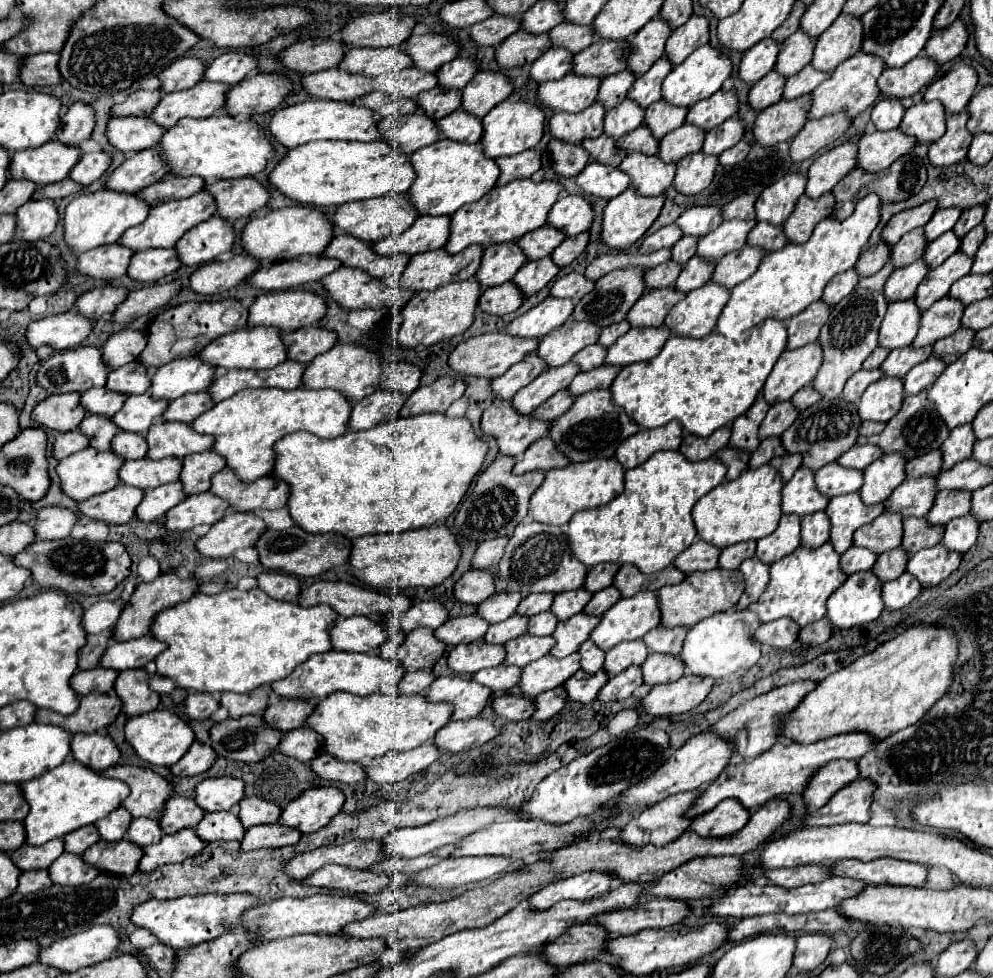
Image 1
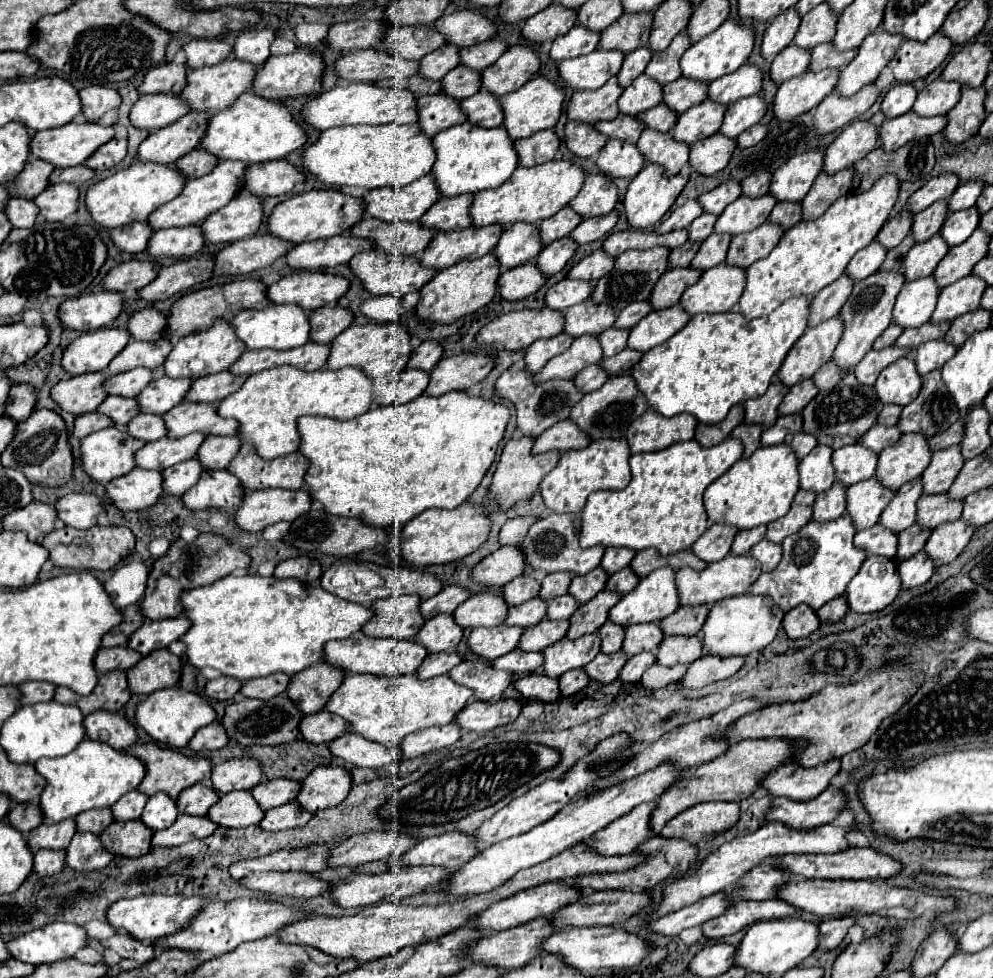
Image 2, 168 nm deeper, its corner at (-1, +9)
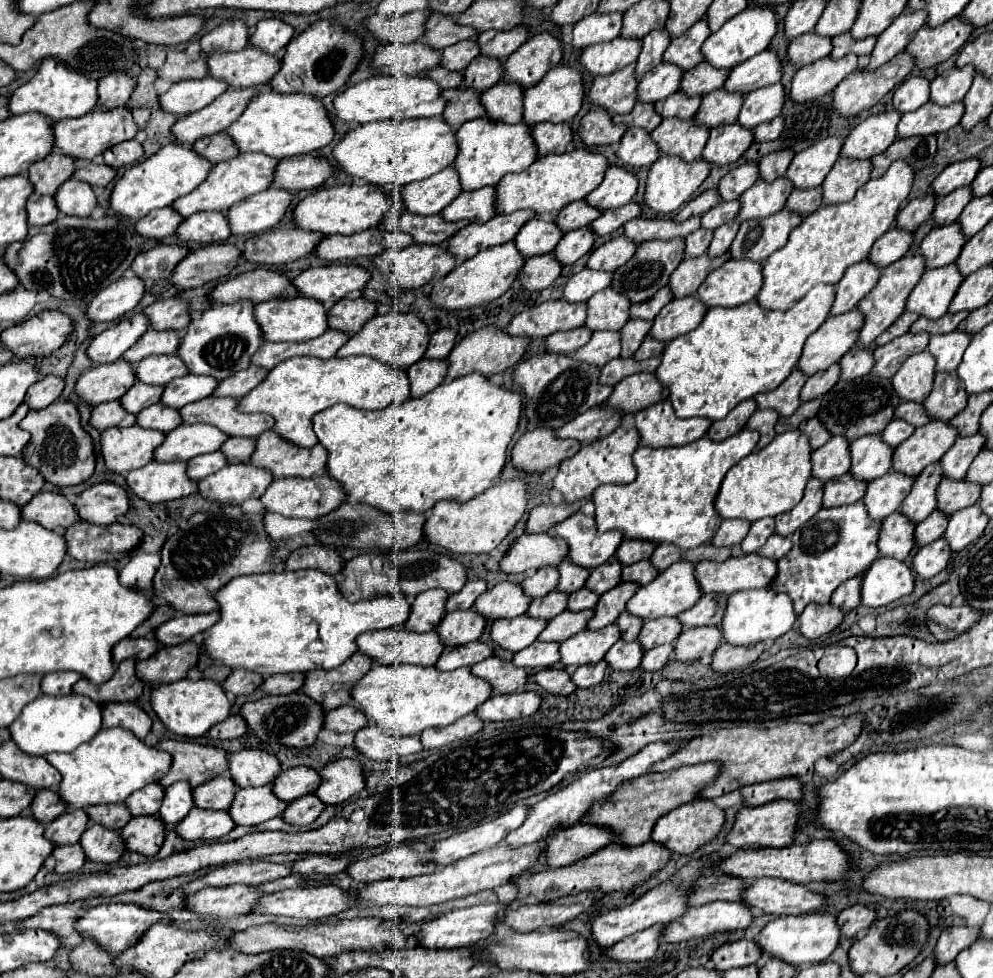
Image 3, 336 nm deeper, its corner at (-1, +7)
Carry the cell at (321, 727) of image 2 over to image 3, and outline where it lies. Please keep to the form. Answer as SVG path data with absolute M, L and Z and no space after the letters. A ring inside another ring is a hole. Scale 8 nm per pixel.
M353 704L329 710L325 714L325 728L335 732L357 732L367 724L369 724L367 716Z

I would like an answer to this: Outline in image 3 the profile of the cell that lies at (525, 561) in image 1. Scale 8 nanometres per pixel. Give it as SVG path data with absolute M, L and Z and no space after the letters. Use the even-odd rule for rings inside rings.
M583 512L573 514L561 524L555 524L549 534L563 538L569 544L567 560L583 568L597 568L605 564L623 542L621 532L603 532L603 536L595 536L597 524L593 516Z

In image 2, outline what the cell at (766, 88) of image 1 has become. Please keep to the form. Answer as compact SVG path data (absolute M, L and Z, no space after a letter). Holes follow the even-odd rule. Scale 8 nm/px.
M787 46L783 52L777 54L777 58L771 62L769 76L775 84L783 84L785 80L791 80L795 76L801 76L811 60L809 50L801 50L797 46Z

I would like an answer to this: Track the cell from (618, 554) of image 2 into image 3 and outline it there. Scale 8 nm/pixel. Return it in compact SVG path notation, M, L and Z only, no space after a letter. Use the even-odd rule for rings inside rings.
M625 540L617 550L617 558L623 566L629 566L647 560L653 554L653 548L657 548L657 544L649 544L649 540Z

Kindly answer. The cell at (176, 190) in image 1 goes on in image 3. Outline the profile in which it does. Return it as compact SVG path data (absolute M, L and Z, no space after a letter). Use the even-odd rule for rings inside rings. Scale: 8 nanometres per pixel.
M217 132L213 136L205 136L197 140L193 144L193 150L199 152L203 158L211 160L213 164L235 158L239 154L237 146L233 144L233 140L229 140L229 136L225 136L225 132Z

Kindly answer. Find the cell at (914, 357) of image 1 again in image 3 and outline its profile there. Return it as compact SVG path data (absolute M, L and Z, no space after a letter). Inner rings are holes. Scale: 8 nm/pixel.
M959 312L959 314L945 314L937 320L929 320L929 318L919 318L913 326L911 326L911 332L929 332L929 334L947 334L947 332L953 332L957 330L959 322L967 318L967 312Z

